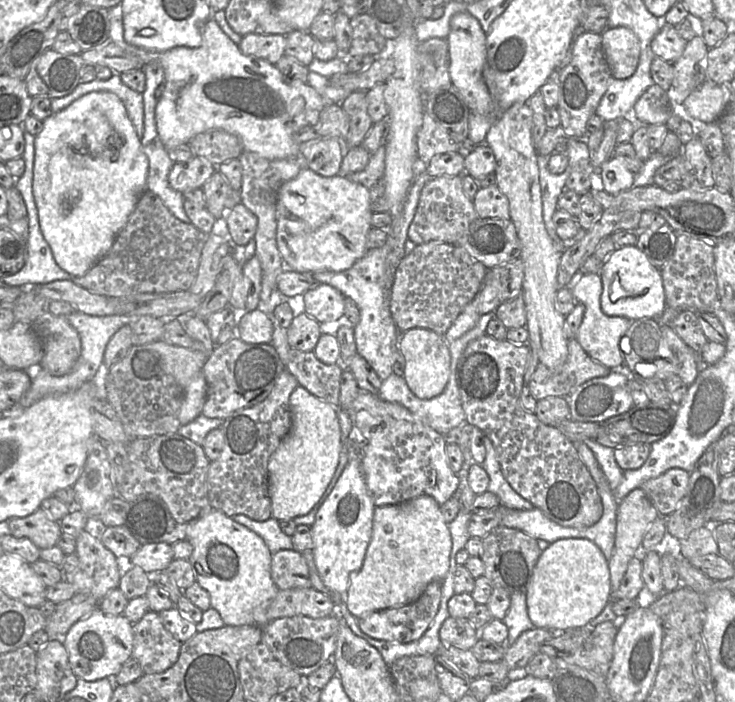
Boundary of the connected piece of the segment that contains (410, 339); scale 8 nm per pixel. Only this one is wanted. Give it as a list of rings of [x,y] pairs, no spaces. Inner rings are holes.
[[[412,328],[399,335],[398,346],[405,359],[403,377],[415,396],[431,399],[445,389],[450,375],[450,352],[443,336],[432,330]]]

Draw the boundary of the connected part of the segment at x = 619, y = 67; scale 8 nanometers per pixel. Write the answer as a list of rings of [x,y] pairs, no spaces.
[[[606,28],[602,32],[602,49],[612,77],[627,79],[634,74],[639,62],[640,43],[630,28]]]

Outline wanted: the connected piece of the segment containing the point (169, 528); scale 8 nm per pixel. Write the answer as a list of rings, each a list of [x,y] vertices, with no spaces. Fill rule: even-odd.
[[[144,494],[129,503],[125,526],[141,545],[164,542],[170,545],[185,540],[187,524],[177,522],[165,502],[153,495]]]

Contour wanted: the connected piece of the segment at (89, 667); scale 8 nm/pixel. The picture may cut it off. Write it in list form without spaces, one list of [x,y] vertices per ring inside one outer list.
[[[96,607],[87,616],[72,625],[62,639],[62,643],[67,650],[70,667],[77,678],[91,682],[107,678],[115,682],[115,676],[119,673],[124,663],[132,657],[133,624],[123,614],[110,615]]]

